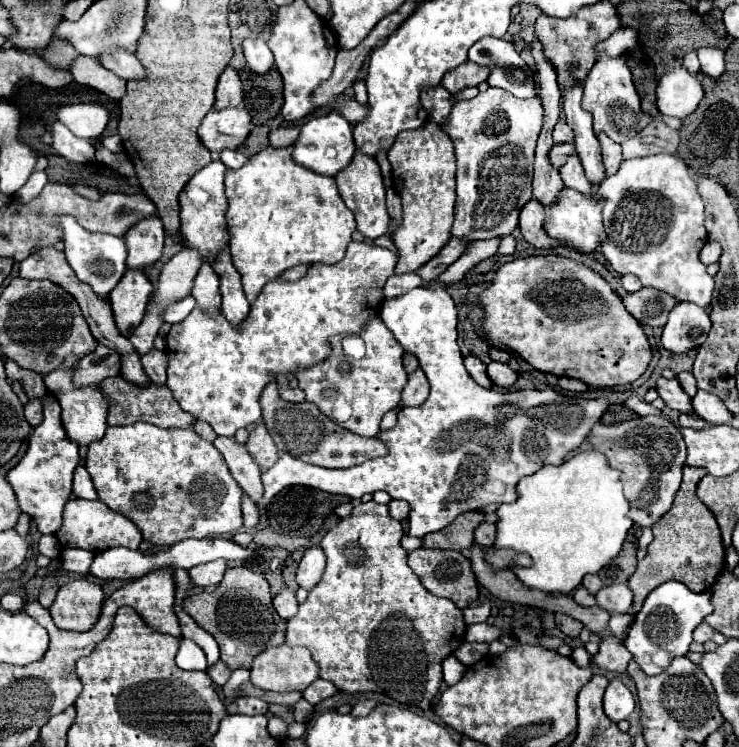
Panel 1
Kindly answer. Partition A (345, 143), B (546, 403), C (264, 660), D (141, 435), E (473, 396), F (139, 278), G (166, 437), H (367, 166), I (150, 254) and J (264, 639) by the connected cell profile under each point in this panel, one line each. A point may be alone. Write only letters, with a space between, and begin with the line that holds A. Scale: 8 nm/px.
A
B E
C
D G
F
H
I
J

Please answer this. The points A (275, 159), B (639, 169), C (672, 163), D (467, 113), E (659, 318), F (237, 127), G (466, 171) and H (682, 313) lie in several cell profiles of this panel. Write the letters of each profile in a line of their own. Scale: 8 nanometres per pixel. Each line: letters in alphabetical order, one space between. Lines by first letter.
A
B C
D G
E
F
H

